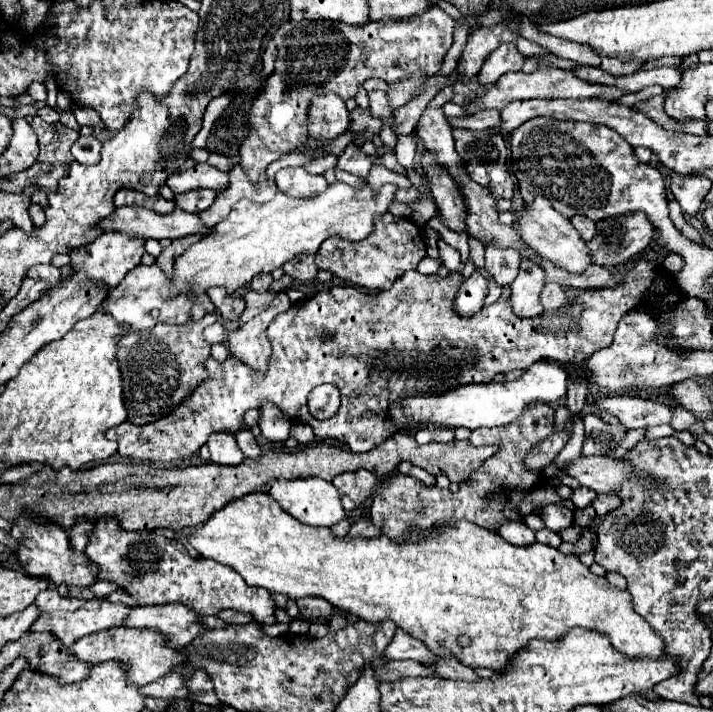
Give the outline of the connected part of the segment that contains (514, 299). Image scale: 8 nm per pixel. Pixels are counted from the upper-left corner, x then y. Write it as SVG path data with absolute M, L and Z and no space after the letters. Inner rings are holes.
M532 261L520 263L520 273L510 285L510 305L518 317L534 317L542 313L540 291L544 287L544 273Z

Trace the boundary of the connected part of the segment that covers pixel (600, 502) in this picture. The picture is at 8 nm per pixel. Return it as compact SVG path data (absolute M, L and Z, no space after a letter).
M596 495L596 499L592 501L592 507L596 509L598 515L606 515L608 511L614 511L616 507L620 507L620 497L616 497L616 495Z

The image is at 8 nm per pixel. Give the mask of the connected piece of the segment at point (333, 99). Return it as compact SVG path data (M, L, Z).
M320 95L310 103L308 133L316 141L330 141L342 135L348 127L348 109L338 95Z

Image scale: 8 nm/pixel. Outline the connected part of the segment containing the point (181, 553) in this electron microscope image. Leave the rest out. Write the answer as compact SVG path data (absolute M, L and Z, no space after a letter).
M116 517L98 519L84 551L100 567L98 577L120 585L130 595L138 595L142 605L186 603L198 615L216 615L220 609L234 609L252 615L262 625L276 623L276 603L264 587L250 587L236 571L210 559L192 559L182 543L166 539L154 531L126 531Z

